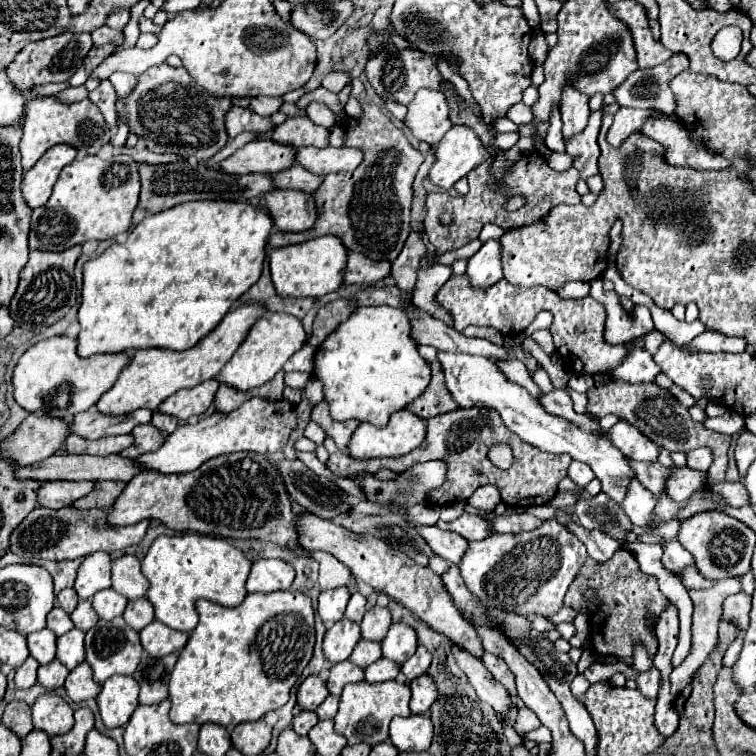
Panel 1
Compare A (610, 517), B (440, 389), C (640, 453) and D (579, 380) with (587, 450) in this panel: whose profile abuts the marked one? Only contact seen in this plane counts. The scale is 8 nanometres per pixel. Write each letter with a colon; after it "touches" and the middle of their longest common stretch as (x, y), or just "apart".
A: touches (611, 499)
B: touches (445, 384)
C: touches (616, 447)
D: apart

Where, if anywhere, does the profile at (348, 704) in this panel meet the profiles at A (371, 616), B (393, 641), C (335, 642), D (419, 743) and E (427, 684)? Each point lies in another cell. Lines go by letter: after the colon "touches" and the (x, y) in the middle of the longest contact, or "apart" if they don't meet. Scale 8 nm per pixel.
A: apart
B: apart
C: apart
D: touches (390, 722)
E: touches (410, 697)

